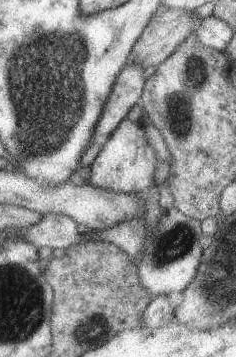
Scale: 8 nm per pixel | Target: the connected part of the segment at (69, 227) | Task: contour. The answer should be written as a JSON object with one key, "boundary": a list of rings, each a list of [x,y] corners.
{"boundary":[[[65,214],[43,217],[37,224],[22,229],[20,235],[34,246],[50,247],[58,252],[69,246],[84,243],[84,234],[77,231],[77,222]]]}

